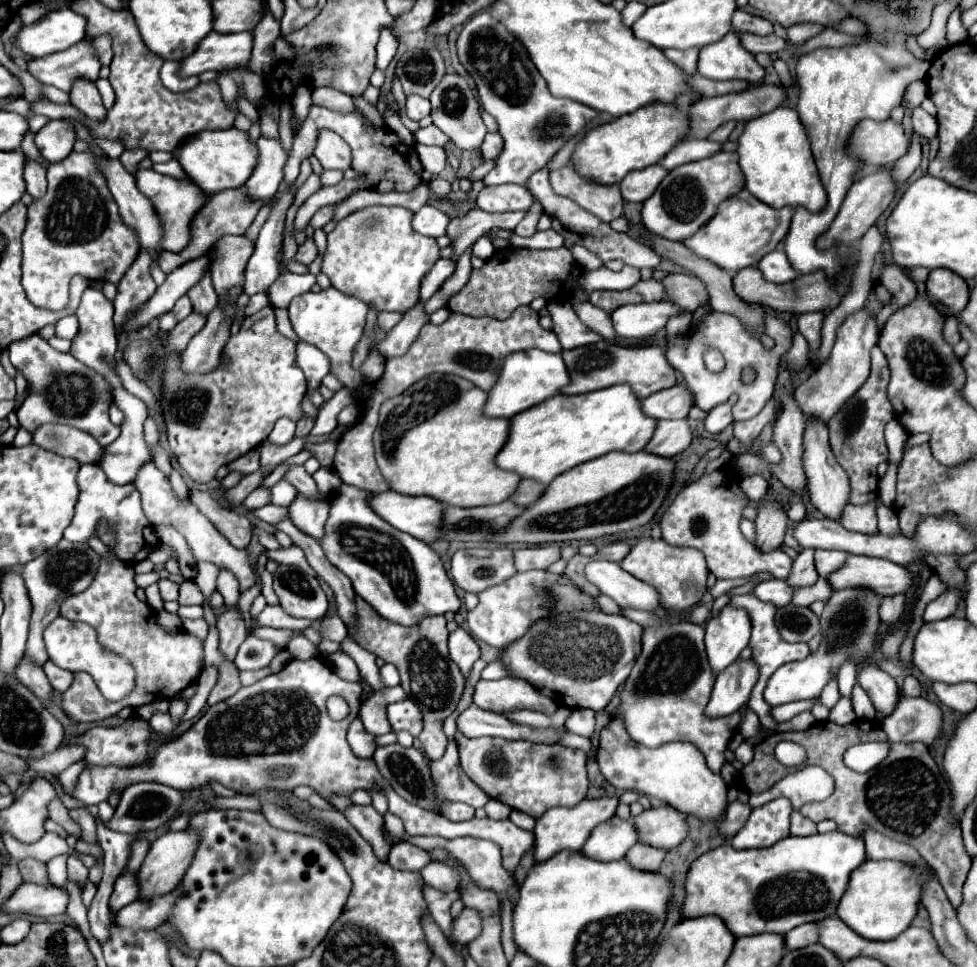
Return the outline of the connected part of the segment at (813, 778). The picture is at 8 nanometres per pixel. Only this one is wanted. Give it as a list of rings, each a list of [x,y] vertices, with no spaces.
[[[804,766],[802,770],[784,776],[770,790],[762,794],[750,794],[750,806],[758,808],[770,800],[784,796],[792,802],[792,810],[800,810],[808,802],[826,800],[832,792],[834,792],[834,780],[828,772],[824,772],[824,768]]]

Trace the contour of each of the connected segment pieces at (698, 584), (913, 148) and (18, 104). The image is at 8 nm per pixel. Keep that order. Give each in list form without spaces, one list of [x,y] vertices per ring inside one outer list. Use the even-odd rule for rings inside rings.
[[[642,538],[628,552],[628,556],[620,562],[620,566],[630,572],[634,578],[654,586],[660,594],[660,606],[668,612],[682,612],[696,606],[706,594],[706,578],[708,568],[704,556],[694,548],[678,548],[670,546],[664,540]]]
[[[913,131],[913,138],[908,154],[902,156],[902,158],[894,164],[894,168],[892,168],[892,176],[894,176],[894,180],[896,180],[898,184],[902,184],[902,182],[904,182],[904,180],[918,168],[921,159],[922,145],[920,143],[920,135]]]
[[[16,98],[16,100],[6,102],[4,110],[12,110],[12,112],[18,112],[18,114],[28,116],[28,118],[32,116],[32,114],[30,114],[30,102],[28,102],[28,100],[24,100],[24,98]]]

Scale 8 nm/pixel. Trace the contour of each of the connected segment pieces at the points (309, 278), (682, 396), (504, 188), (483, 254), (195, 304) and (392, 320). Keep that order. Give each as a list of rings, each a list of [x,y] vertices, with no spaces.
[[[282,274],[270,288],[268,288],[268,300],[272,308],[288,308],[290,300],[296,296],[302,296],[304,292],[310,292],[310,288],[316,284],[316,278],[312,274],[300,276],[300,274]]]
[[[672,386],[642,400],[644,412],[656,420],[672,416],[688,416],[692,404],[694,404],[692,394],[684,386]]]
[[[518,184],[486,186],[478,194],[478,208],[486,212],[514,212],[528,210],[534,204],[534,196]]]
[[[484,235],[482,238],[478,238],[476,242],[474,242],[474,254],[478,256],[478,258],[482,258],[482,260],[486,260],[486,258],[490,258],[492,254],[495,252],[495,248],[492,244],[492,240]]]
[[[206,274],[200,284],[196,284],[194,288],[190,288],[188,292],[188,298],[192,300],[192,308],[196,314],[200,316],[208,316],[216,304],[218,304],[218,296],[216,296],[216,290],[212,286],[212,280],[210,280],[210,274]]]
[[[379,312],[377,315],[378,325],[385,332],[389,332],[402,319],[402,316],[399,312]]]

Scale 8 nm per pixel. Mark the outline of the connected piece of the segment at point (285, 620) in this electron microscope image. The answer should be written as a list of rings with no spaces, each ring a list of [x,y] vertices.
[[[267,605],[256,618],[256,622],[259,626],[293,631],[302,631],[313,625],[313,622],[308,619],[299,619],[286,614],[280,605]]]

